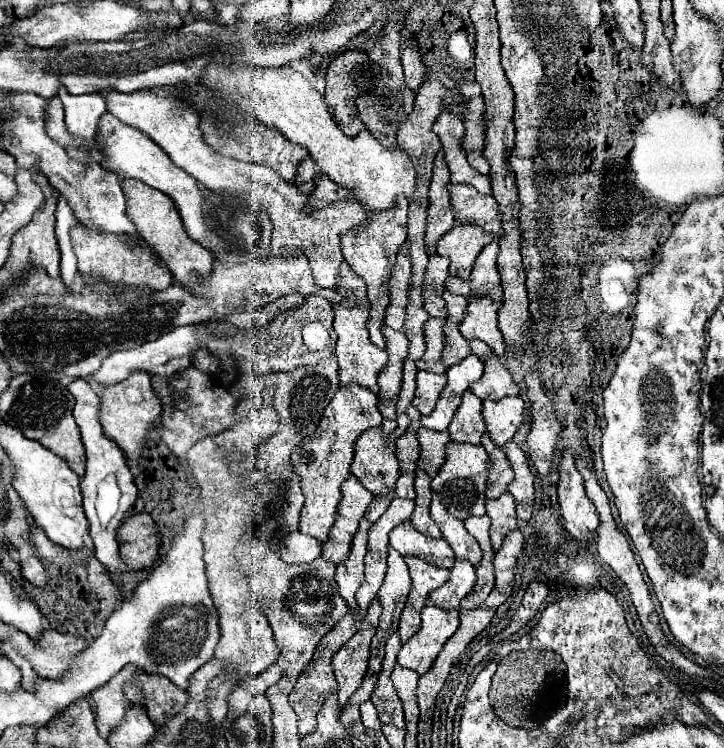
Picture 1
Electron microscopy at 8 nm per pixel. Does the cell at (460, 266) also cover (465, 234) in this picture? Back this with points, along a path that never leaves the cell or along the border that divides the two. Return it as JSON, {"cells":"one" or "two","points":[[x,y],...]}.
{"cells":"one","points":[[460,251]]}

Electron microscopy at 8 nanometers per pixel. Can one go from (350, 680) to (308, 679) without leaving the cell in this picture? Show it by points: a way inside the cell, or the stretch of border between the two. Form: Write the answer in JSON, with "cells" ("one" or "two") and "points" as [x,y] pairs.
{"cells":"two","points":[[335,674],[335,678],[338,682],[337,690]]}

